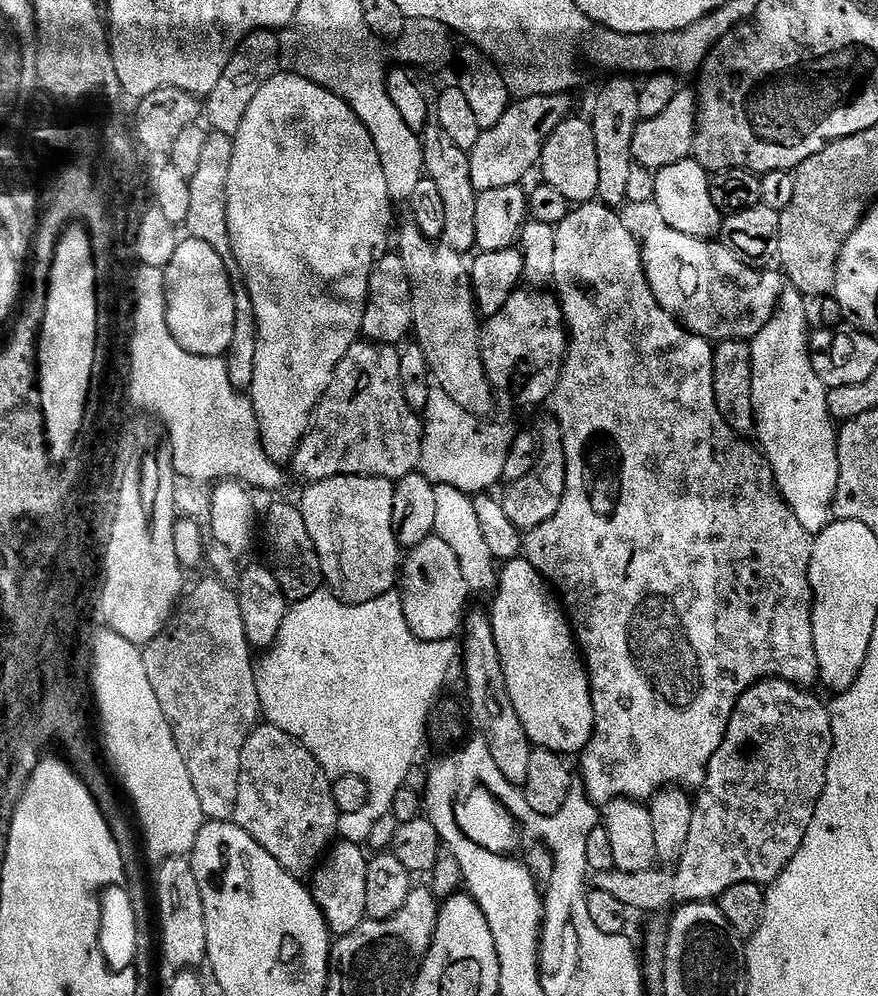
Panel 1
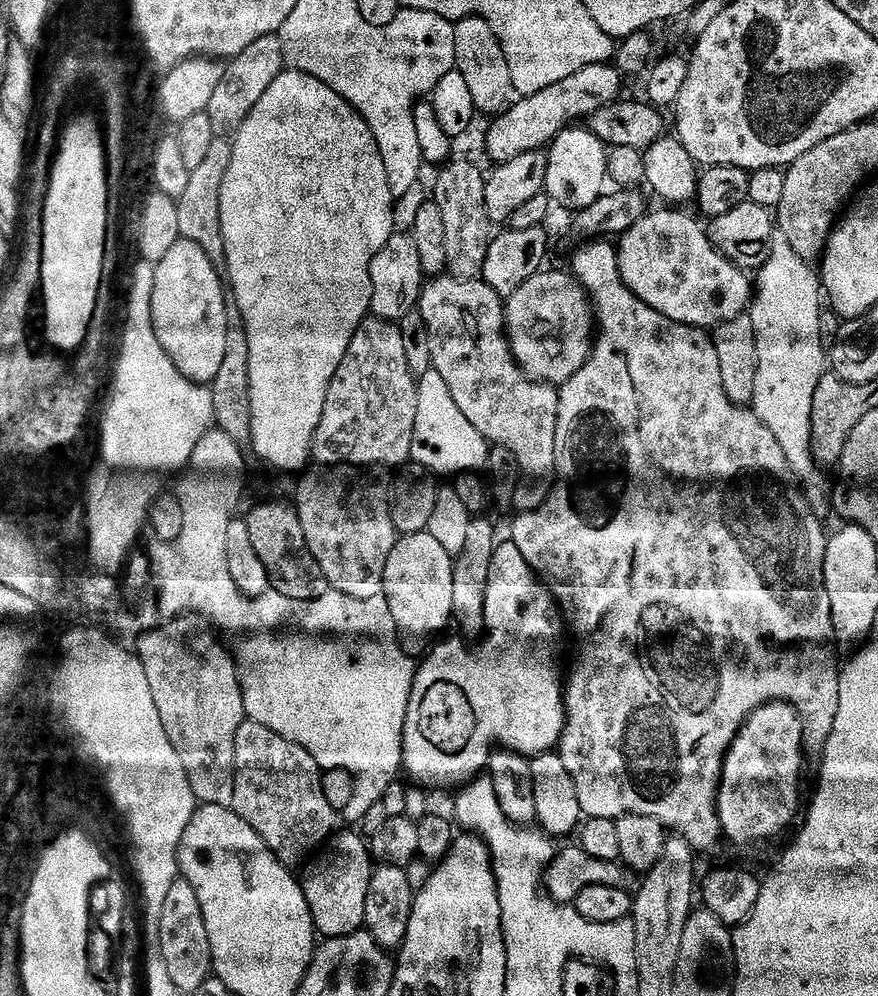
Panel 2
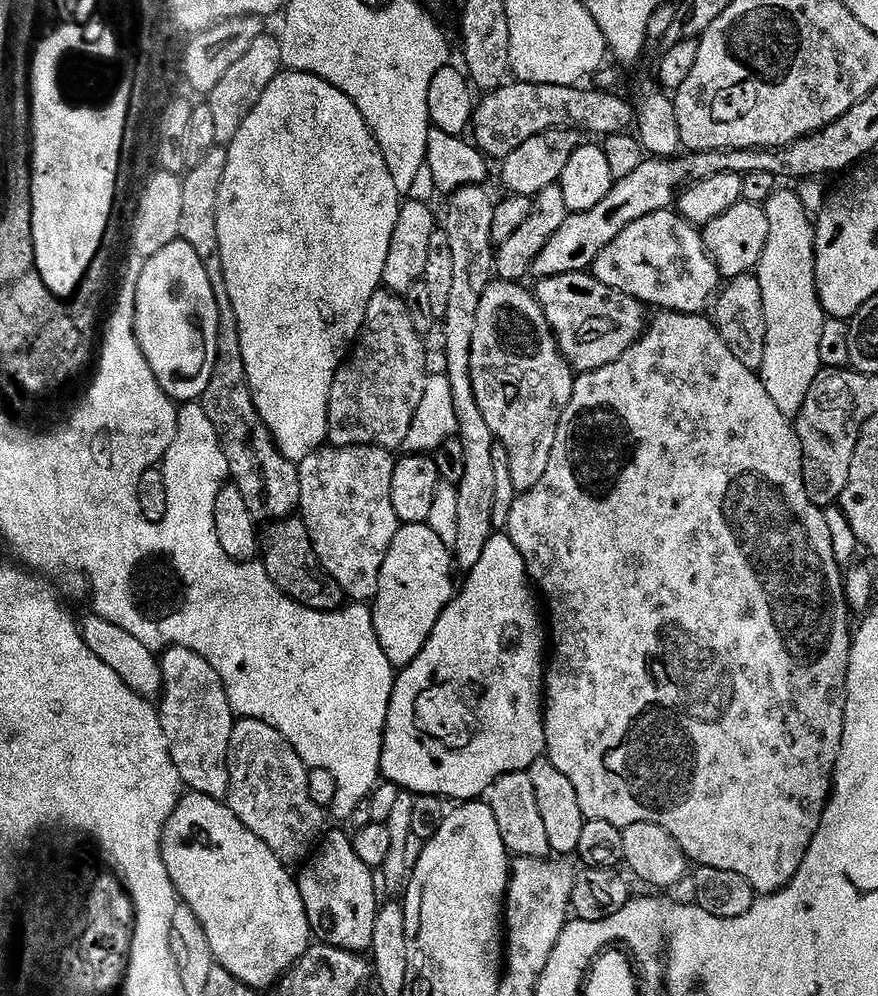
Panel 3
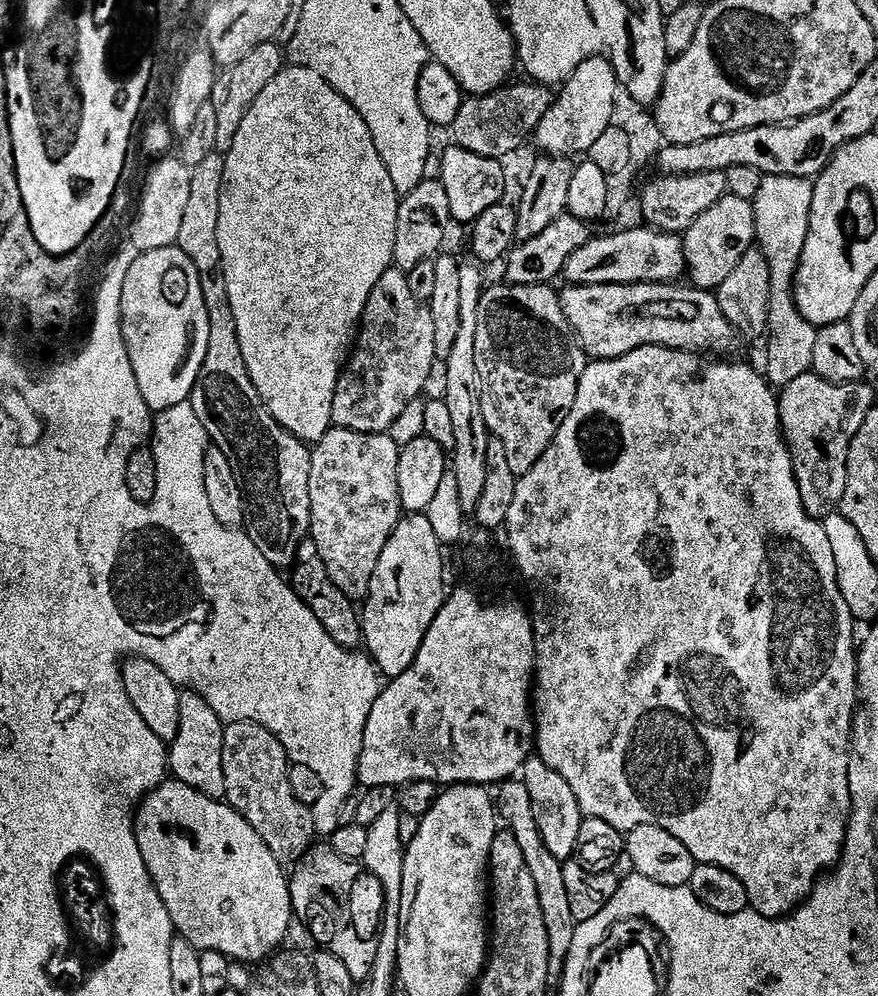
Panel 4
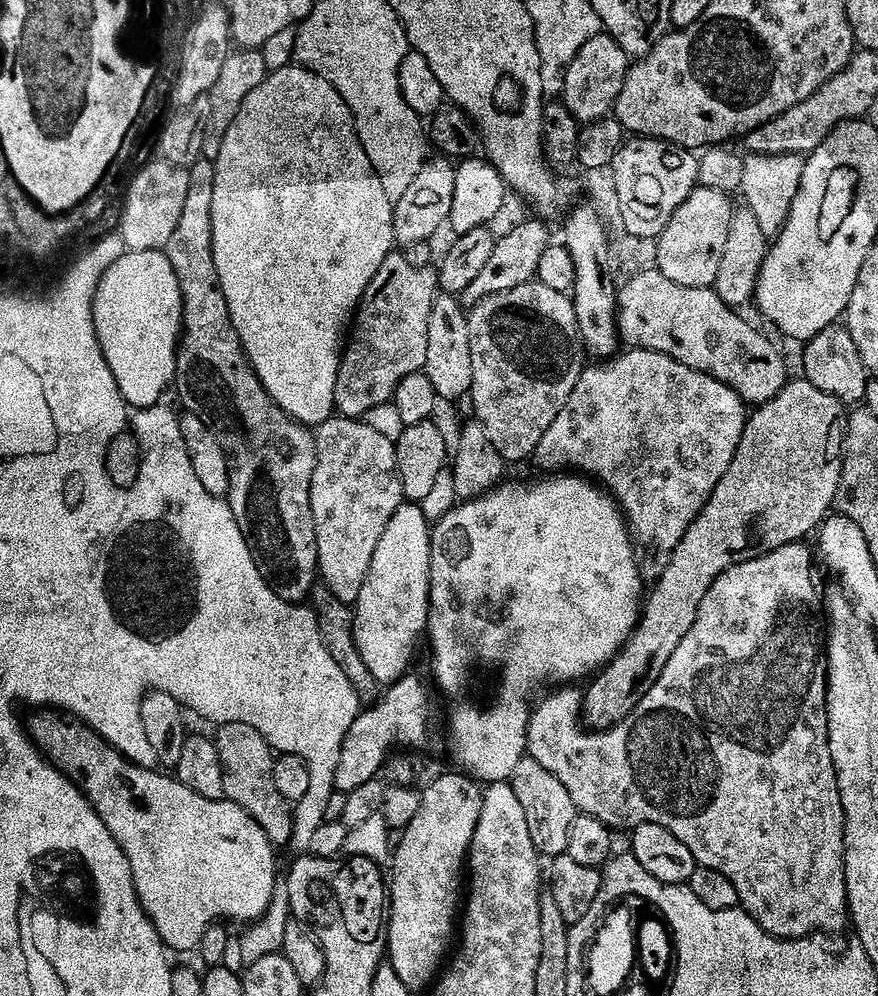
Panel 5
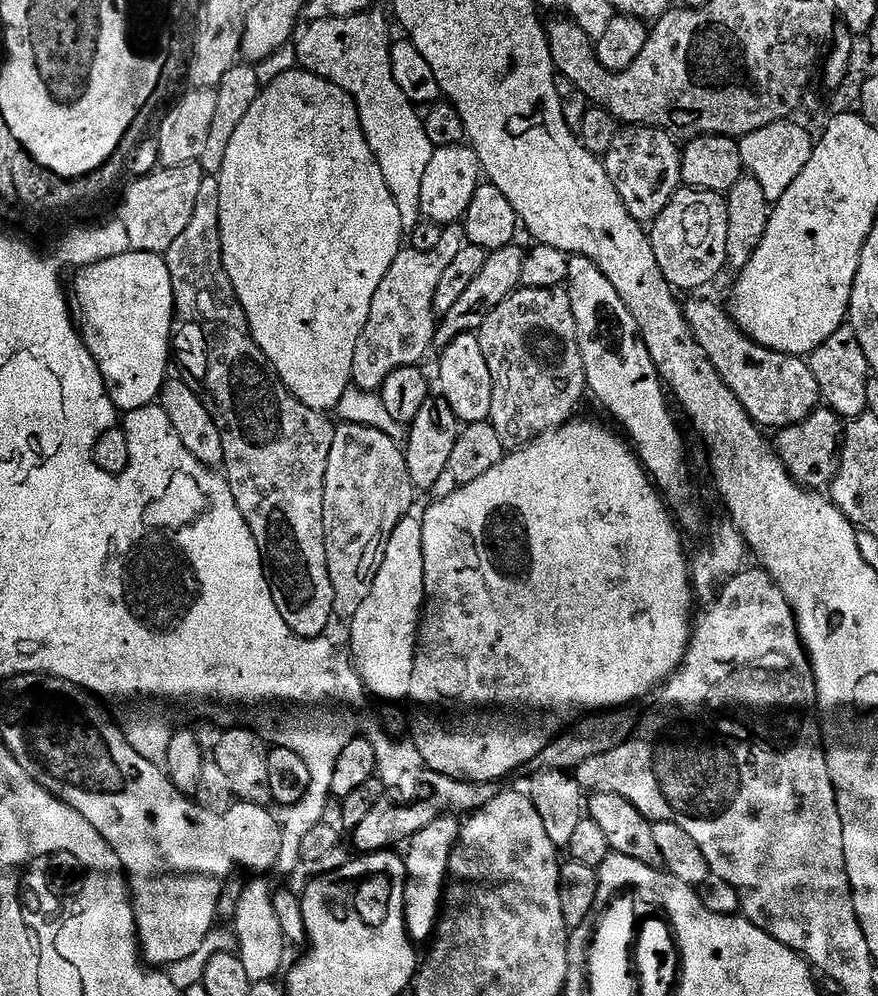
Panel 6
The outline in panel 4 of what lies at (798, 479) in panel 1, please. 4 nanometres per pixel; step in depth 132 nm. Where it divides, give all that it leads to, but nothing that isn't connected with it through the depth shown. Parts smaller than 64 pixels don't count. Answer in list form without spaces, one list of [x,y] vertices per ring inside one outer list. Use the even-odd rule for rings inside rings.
[[[766,176],[762,186],[758,186],[758,194],[752,201],[754,218],[756,219],[756,244],[760,253],[770,266],[770,306],[768,307],[768,372],[766,379],[773,386],[783,386],[794,382],[802,374],[812,371],[814,358],[814,338],[817,329],[802,314],[796,305],[796,271],[802,258],[802,250],[806,246],[806,238],[810,230],[810,214],[814,202],[813,181],[809,178],[790,178],[789,176]]]

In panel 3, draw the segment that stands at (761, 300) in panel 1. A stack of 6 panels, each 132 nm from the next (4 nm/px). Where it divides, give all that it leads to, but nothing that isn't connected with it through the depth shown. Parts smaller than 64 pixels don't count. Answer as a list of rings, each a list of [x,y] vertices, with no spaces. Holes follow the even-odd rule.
[[[679,211],[655,212],[638,222],[630,222],[590,269],[602,286],[630,294],[641,304],[666,312],[700,314],[713,303],[722,277],[706,250],[701,229],[680,215]]]

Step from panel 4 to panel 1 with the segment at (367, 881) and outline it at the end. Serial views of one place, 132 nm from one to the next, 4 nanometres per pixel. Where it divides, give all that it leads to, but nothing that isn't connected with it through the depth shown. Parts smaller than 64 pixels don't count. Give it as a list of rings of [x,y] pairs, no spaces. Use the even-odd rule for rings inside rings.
[[[340,840],[331,845],[322,863],[310,877],[310,891],[314,902],[320,908],[329,933],[339,938],[358,930],[358,926],[368,915],[366,910],[366,870],[369,853],[363,847],[349,840]]]

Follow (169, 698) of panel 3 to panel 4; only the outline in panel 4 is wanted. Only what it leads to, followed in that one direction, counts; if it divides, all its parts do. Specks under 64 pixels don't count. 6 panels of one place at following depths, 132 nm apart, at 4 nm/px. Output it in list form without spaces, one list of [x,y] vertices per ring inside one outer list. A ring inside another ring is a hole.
[[[191,690],[181,691],[178,738],[170,742],[168,766],[175,779],[206,794],[211,800],[224,800],[226,797],[226,774],[222,770],[225,727],[224,721],[214,714],[210,702],[206,702],[204,696]]]

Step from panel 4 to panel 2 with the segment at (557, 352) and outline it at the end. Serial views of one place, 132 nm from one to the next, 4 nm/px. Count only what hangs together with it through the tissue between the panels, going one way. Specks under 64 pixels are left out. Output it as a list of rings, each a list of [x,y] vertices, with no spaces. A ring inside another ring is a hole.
[[[441,274],[425,283],[418,310],[422,318],[426,318],[426,330],[430,330],[433,369],[442,374],[446,386],[450,386],[450,395],[454,402],[458,402],[458,410],[466,414],[466,419],[474,425],[478,434],[482,434],[493,445],[506,446],[518,458],[520,481],[512,508],[521,513],[538,510],[538,506],[542,506],[542,502],[546,502],[552,492],[556,479],[556,431],[560,394],[553,385],[543,384],[541,380],[527,376],[517,364],[504,323],[505,307],[502,297],[483,279],[462,280],[459,276]]]

